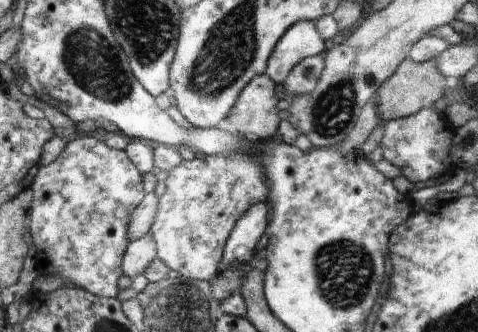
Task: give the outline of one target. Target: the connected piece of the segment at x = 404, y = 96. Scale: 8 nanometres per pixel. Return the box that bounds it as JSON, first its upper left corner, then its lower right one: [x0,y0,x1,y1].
[378,58,444,123]

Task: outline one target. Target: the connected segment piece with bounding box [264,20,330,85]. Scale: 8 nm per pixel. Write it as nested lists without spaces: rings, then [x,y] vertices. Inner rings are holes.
[[[302,20],[290,27],[277,44],[264,74],[277,85],[282,85],[299,62],[306,57],[324,56],[326,48],[330,48],[330,40],[323,39],[315,21]]]

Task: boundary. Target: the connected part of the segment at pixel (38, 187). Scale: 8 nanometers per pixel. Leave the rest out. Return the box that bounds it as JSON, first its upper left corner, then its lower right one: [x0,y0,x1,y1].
[30,133,144,298]

